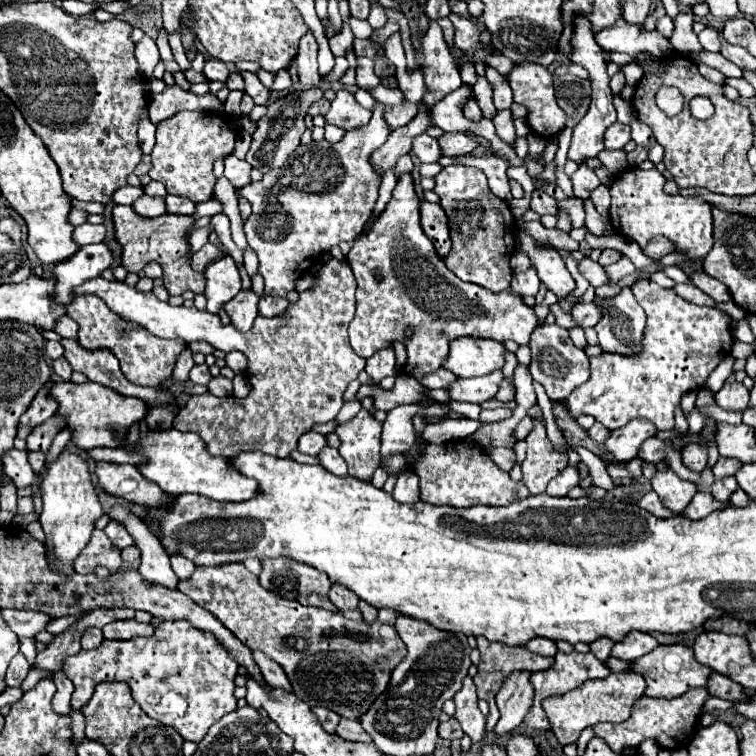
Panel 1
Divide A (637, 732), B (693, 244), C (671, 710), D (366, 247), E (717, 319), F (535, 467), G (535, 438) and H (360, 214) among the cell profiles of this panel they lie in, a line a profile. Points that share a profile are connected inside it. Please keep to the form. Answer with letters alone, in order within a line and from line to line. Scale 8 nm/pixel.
A C
B
D
E
F G
H

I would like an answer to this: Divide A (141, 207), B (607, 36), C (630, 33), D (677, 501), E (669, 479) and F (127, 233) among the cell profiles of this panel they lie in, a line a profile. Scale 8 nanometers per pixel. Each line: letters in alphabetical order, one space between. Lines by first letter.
A
B C
D E
F

